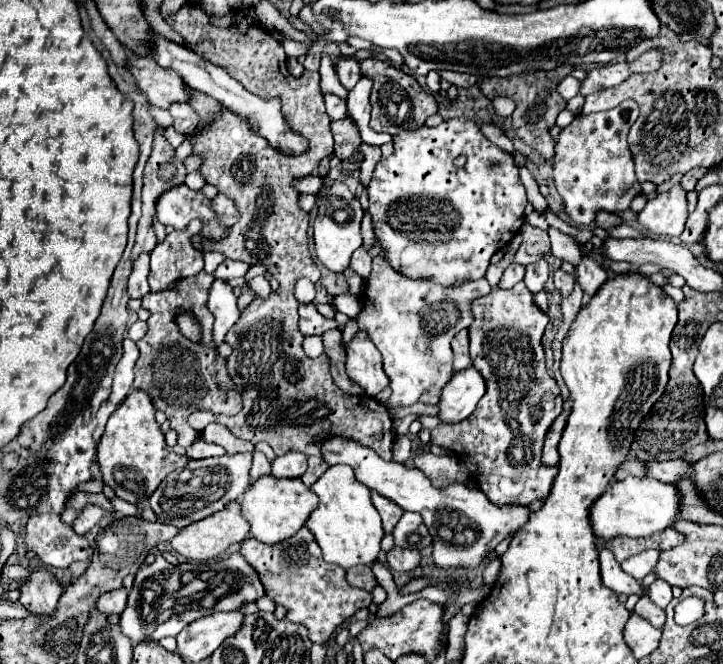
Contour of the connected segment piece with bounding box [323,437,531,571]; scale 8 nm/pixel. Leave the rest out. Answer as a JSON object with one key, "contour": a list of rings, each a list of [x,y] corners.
{"contour":[[[329,439],[323,445],[323,457],[329,465],[345,463],[353,467],[357,481],[389,497],[405,511],[421,513],[423,523],[433,537],[433,563],[437,569],[471,571],[479,567],[495,551],[495,547],[509,535],[515,535],[515,531],[519,531],[531,515],[529,507],[525,505],[493,505],[487,495],[477,487],[453,483],[445,489],[437,489],[419,469],[409,469],[395,461],[383,461],[365,445],[349,439]]]}

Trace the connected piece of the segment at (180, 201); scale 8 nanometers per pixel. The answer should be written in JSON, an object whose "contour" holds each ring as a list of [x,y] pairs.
{"contour":[[[179,185],[159,195],[157,219],[163,225],[171,225],[173,229],[185,229],[191,219],[201,219],[201,237],[219,239],[227,233],[227,227],[215,219],[211,201],[201,191],[191,191],[187,185]]]}

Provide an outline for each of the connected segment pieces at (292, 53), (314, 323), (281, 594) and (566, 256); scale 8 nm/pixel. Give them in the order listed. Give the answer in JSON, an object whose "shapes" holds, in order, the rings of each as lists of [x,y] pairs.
{"shapes":[[[[285,39],[285,41],[283,41],[283,47],[289,57],[301,57],[301,55],[307,53],[307,47],[305,47],[303,43],[293,41],[293,39]]],[[[305,303],[299,307],[299,329],[303,335],[323,335],[327,329],[335,329],[337,321],[323,317],[315,303]]],[[[301,527],[293,537],[275,545],[261,543],[255,537],[249,537],[241,543],[239,553],[259,573],[263,589],[267,589],[267,597],[273,599],[275,605],[287,609],[285,619],[305,625],[313,643],[325,643],[343,621],[347,621],[359,609],[369,607],[371,603],[369,591],[347,585],[345,571],[323,561],[321,549],[307,527]]],[[[549,229],[549,237],[551,237],[551,253],[561,259],[561,261],[569,261],[571,265],[577,265],[579,261],[583,261],[583,255],[579,251],[579,247],[575,243],[571,243],[571,237],[557,231],[557,229]]]]}

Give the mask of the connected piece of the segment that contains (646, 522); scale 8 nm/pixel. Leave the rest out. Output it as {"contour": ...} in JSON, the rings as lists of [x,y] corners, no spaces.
{"contour":[[[627,477],[623,481],[613,481],[607,491],[591,505],[589,523],[599,541],[609,541],[611,537],[649,537],[665,529],[675,519],[677,507],[679,493],[675,485],[661,483],[651,477]]]}

